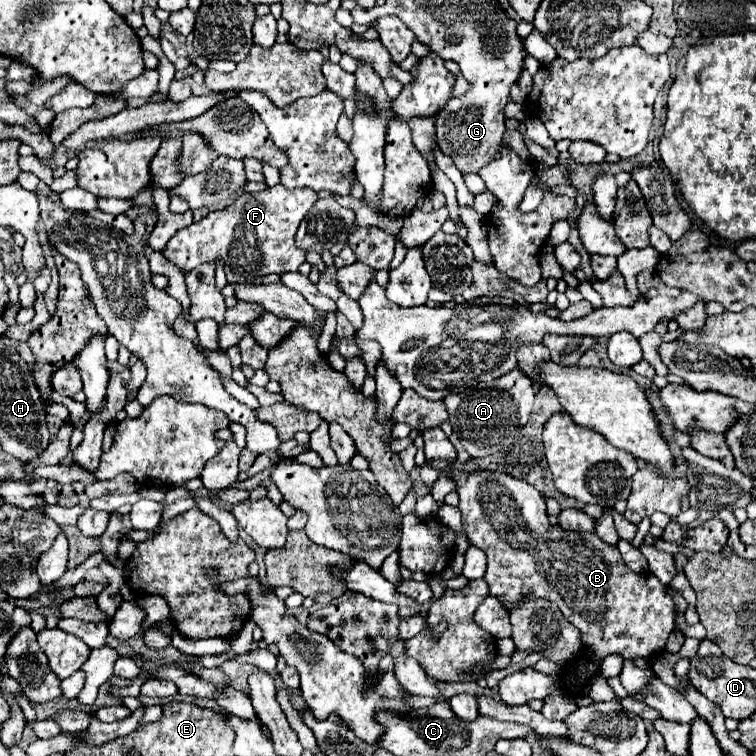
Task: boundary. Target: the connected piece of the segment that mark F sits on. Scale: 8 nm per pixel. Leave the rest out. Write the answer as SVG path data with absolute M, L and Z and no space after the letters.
M282 184L254 194L240 194L230 206L210 212L204 220L180 228L168 242L164 256L188 272L204 262L224 260L224 270L230 284L244 284L248 276L266 276L280 272L296 272L306 262L306 252L296 248L294 234L318 200L312 188L284 188Z

